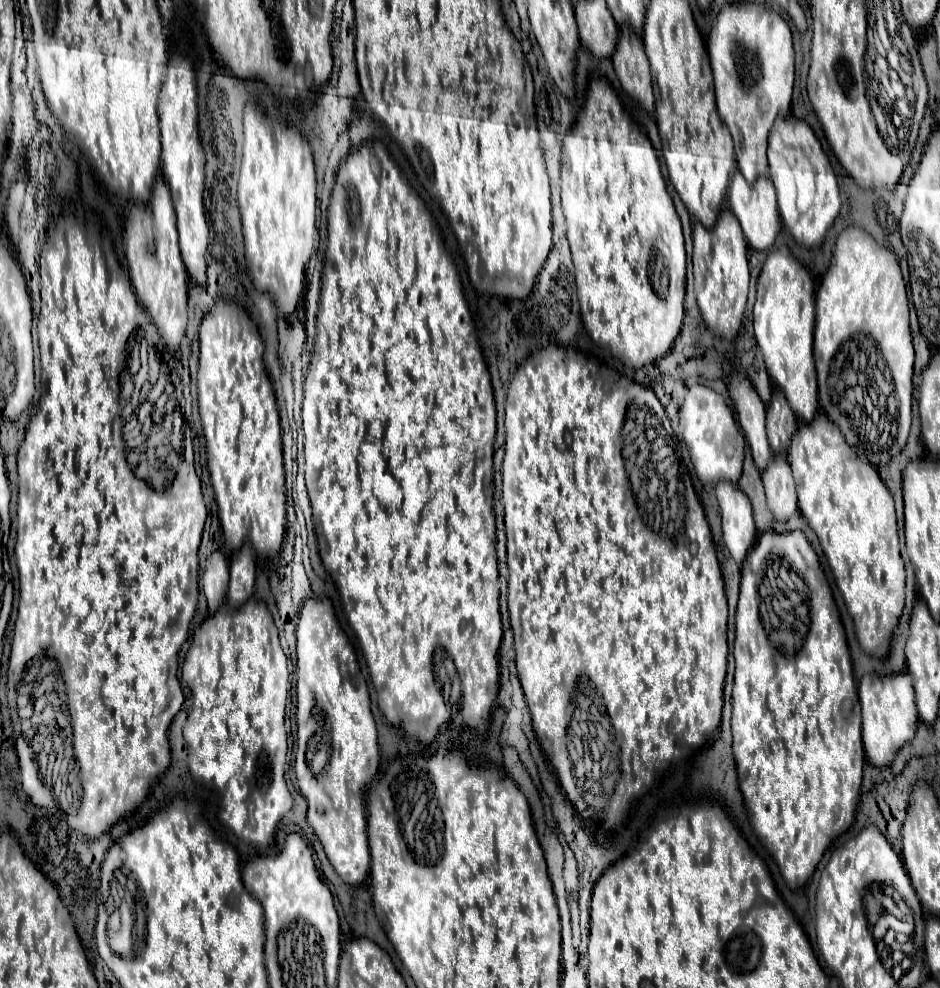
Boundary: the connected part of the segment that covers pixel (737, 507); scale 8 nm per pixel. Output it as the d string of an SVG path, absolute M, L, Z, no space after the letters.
M718 483L716 497L720 503L722 539L732 559L742 565L748 549L756 539L756 525L748 497L732 483Z

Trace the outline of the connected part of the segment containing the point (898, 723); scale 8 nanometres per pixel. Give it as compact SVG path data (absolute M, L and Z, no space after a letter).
M908 673L890 675L886 679L864 677L858 683L858 697L862 705L862 741L866 759L874 767L890 767L898 749L910 743L918 729L918 711L914 705L914 689Z

